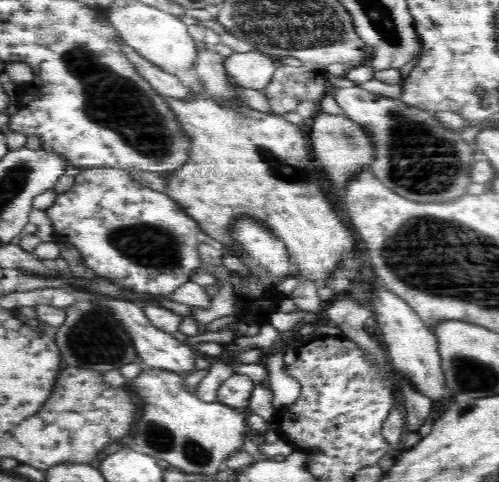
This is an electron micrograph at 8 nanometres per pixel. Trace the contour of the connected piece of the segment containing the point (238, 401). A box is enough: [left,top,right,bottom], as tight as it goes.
[217,373,258,410]

